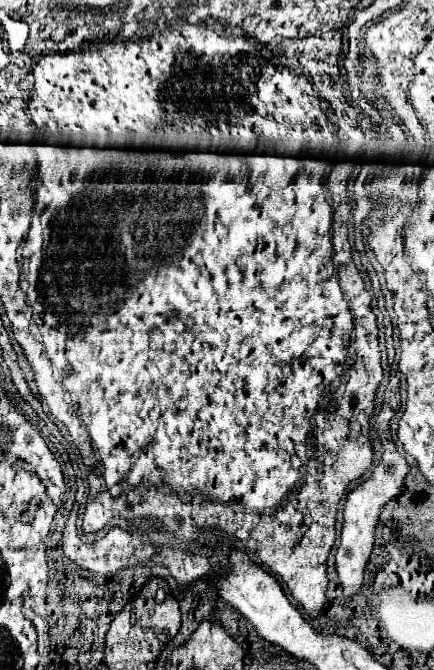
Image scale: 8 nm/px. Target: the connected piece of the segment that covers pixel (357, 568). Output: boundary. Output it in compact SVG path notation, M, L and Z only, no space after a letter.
M391 371L391 373L392 375L390 375L389 383L384 393L380 414L376 416L378 434L380 434L380 440L382 440L382 446L384 446L382 462L372 470L372 476L368 476L366 482L358 484L348 494L346 504L344 504L342 542L340 542L338 552L336 552L336 572L338 572L338 578L340 578L340 584L342 584L342 590L344 590L346 598L352 598L352 596L356 596L360 592L362 578L364 578L364 572L366 572L366 564L368 564L372 548L374 548L374 528L378 524L378 516L380 516L384 504L400 494L402 482L404 482L404 478L408 474L408 464L398 454L396 446L394 446L394 440L392 440L392 434L390 434L390 426L388 426L390 418L395 416L401 407L400 378L394 372Z

